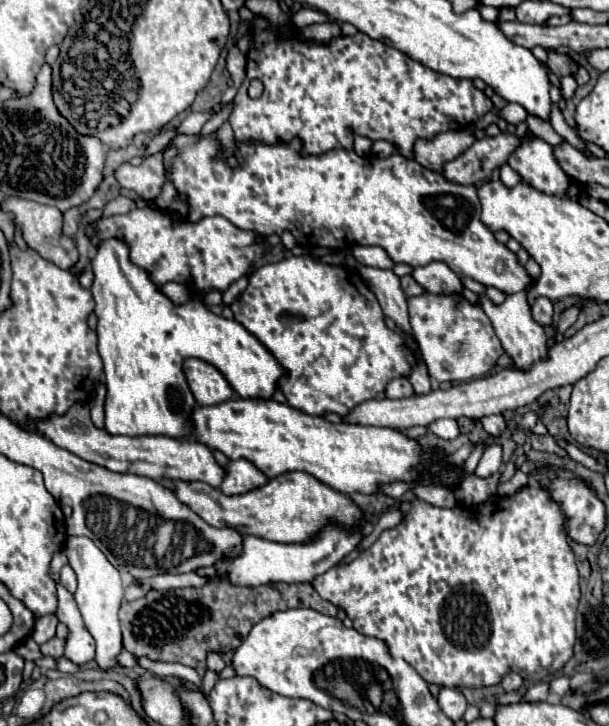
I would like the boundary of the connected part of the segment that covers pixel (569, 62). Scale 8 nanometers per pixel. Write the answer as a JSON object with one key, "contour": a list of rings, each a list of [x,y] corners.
{"contour":[[[549,51],[549,59],[547,59],[547,67],[557,75],[557,77],[565,77],[565,75],[573,75],[577,71],[577,63],[563,53],[557,51]]]}

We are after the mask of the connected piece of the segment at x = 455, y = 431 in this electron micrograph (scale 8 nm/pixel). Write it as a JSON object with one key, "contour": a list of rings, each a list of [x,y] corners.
{"contour":[[[437,419],[429,425],[429,431],[441,439],[457,439],[457,435],[461,433],[455,419]]]}

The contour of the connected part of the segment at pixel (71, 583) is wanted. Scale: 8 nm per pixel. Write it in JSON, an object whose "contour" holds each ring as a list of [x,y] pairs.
{"contour":[[[65,565],[63,569],[61,569],[61,583],[63,583],[63,587],[69,591],[69,593],[75,592],[75,587],[77,587],[77,579],[75,579],[75,571],[69,567],[69,565]]]}

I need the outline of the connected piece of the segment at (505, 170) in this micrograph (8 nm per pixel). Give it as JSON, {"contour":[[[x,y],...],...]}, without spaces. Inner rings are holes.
{"contour":[[[507,163],[501,167],[501,181],[507,185],[507,187],[513,187],[513,185],[517,185],[519,181],[521,181],[521,177],[519,177],[519,173],[517,171],[513,171]]]}

